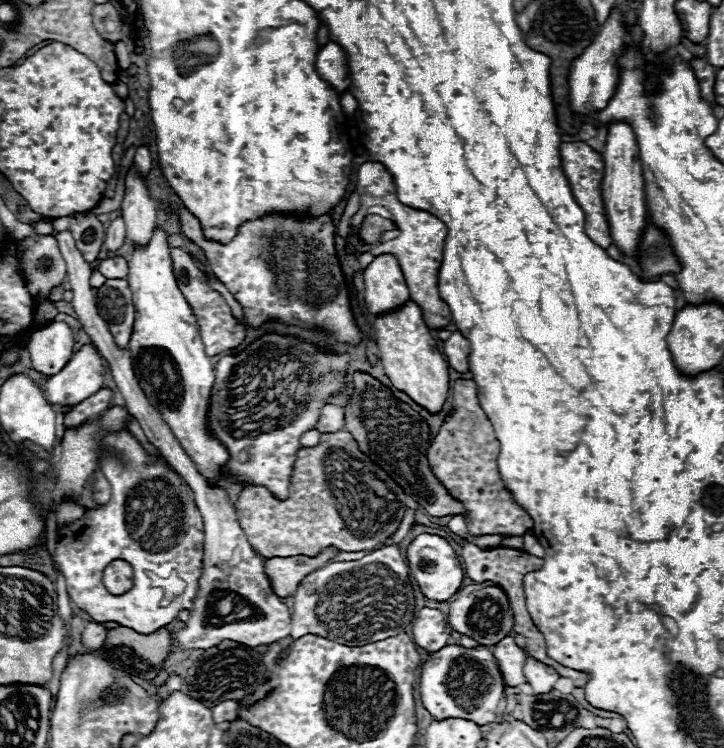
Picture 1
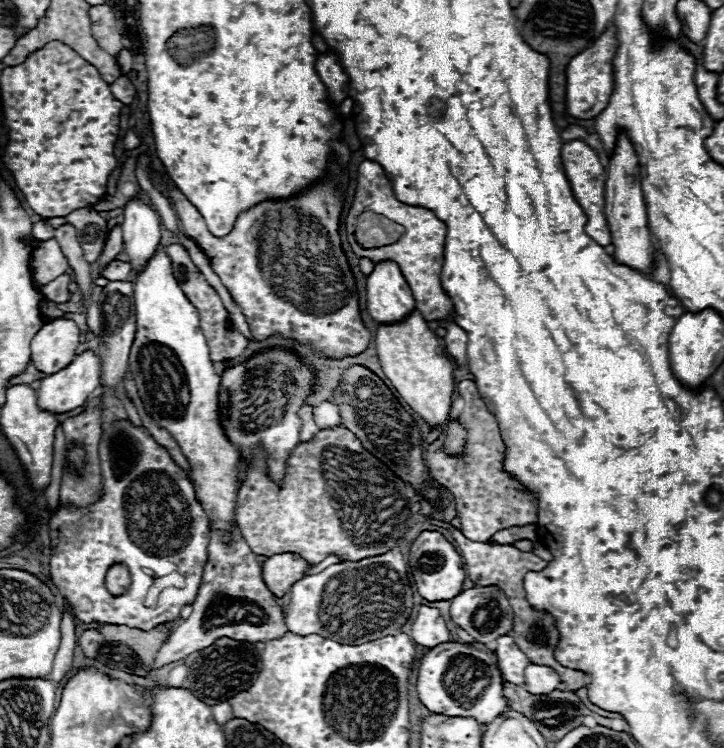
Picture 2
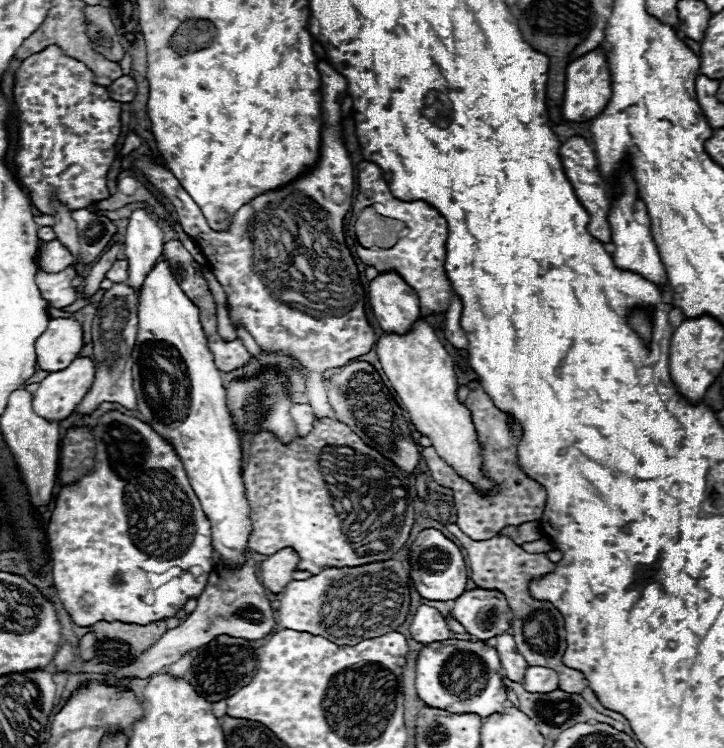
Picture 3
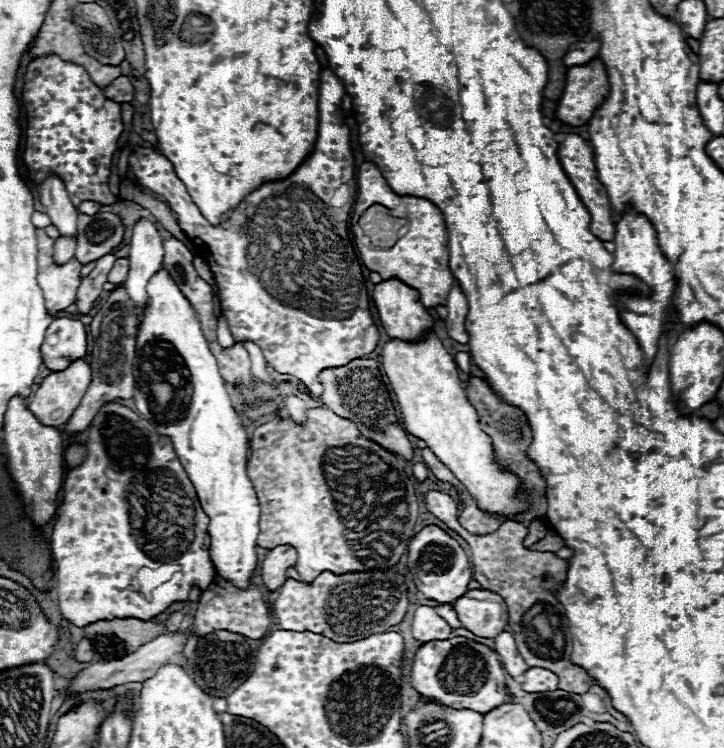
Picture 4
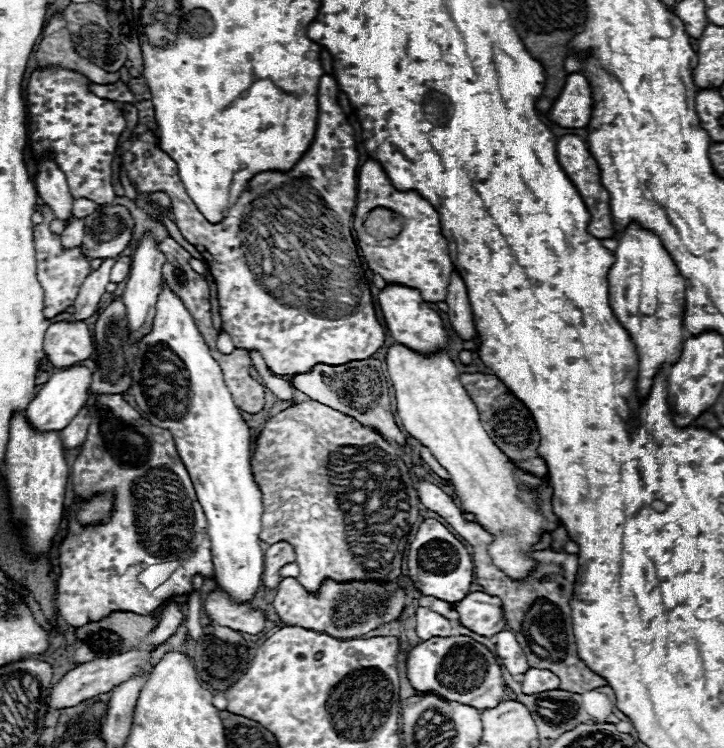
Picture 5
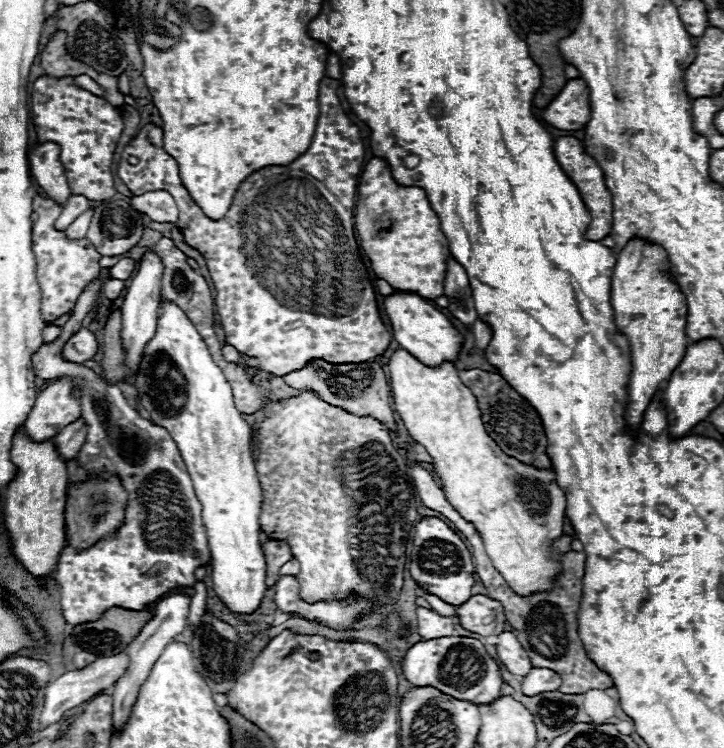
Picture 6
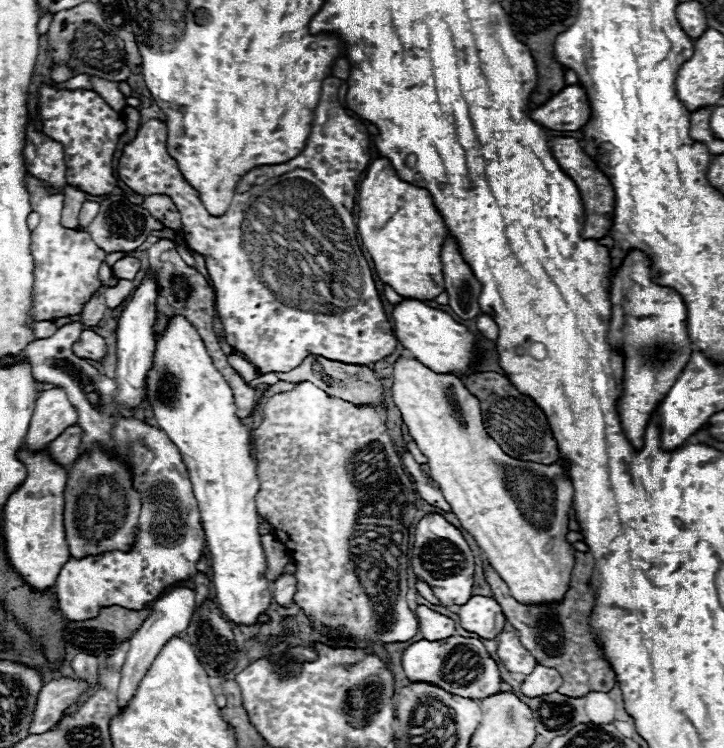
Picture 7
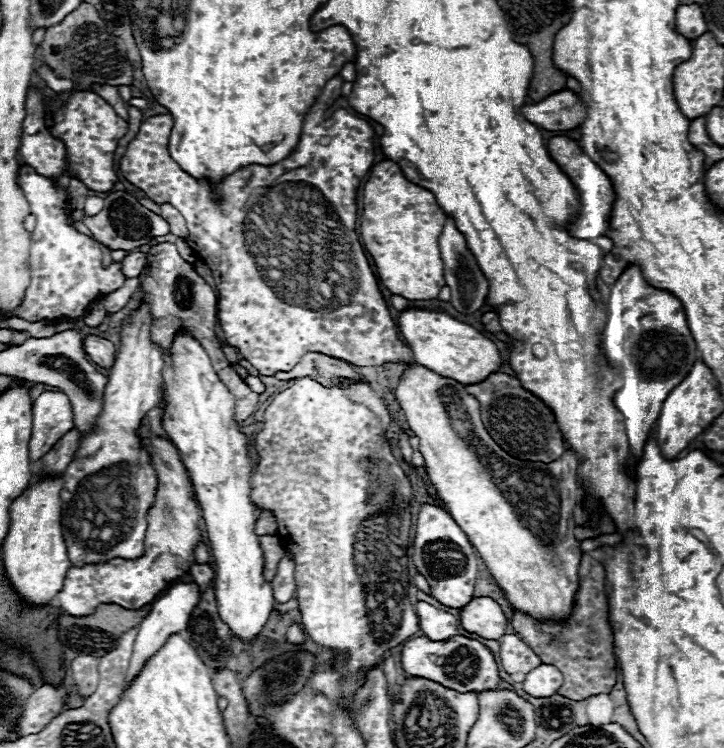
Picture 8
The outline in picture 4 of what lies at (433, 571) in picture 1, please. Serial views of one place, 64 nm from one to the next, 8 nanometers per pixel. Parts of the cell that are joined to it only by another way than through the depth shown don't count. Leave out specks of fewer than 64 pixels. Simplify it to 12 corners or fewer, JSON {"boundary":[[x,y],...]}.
{"boundary":[[440,526],[408,544],[408,570],[430,600],[448,604],[472,580],[464,548]]}

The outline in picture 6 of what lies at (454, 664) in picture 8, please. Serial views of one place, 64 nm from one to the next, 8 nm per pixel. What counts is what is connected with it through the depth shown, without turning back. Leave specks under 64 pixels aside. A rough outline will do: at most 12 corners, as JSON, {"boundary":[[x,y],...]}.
{"boundary":[[476,638],[414,644],[402,672],[458,700],[488,704],[504,684]]}

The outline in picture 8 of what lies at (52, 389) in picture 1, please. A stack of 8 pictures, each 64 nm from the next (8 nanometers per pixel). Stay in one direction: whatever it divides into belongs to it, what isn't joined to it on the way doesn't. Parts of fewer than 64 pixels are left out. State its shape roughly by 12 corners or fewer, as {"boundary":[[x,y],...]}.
{"boundary":[[64,392],[32,404],[30,460],[40,460],[74,428]]}

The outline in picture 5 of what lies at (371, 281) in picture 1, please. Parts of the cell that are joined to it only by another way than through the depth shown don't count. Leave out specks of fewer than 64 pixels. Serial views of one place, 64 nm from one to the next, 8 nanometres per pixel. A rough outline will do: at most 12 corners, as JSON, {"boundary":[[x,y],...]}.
{"boundary":[[414,288],[378,294],[390,336],[420,354],[446,350],[442,318]]}

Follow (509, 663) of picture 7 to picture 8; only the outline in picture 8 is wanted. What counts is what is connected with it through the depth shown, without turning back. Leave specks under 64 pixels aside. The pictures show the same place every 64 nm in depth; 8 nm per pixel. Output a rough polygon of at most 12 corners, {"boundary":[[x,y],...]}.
{"boundary":[[516,634],[500,638],[500,662],[508,674],[526,674],[542,664]]}

